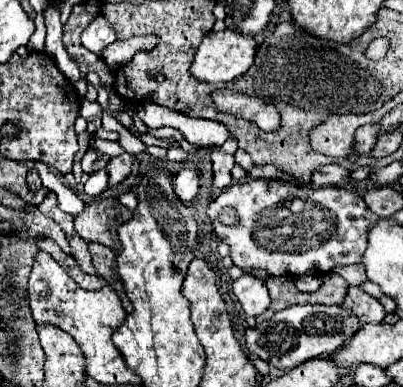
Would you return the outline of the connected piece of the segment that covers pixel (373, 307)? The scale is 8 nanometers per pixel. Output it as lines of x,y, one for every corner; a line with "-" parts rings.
348,288
348,294
346,294
342,306
354,310
354,314
358,314
358,318
360,318
360,324
382,322
386,316
386,312
382,310
382,304
378,304
374,298
370,298
360,288

